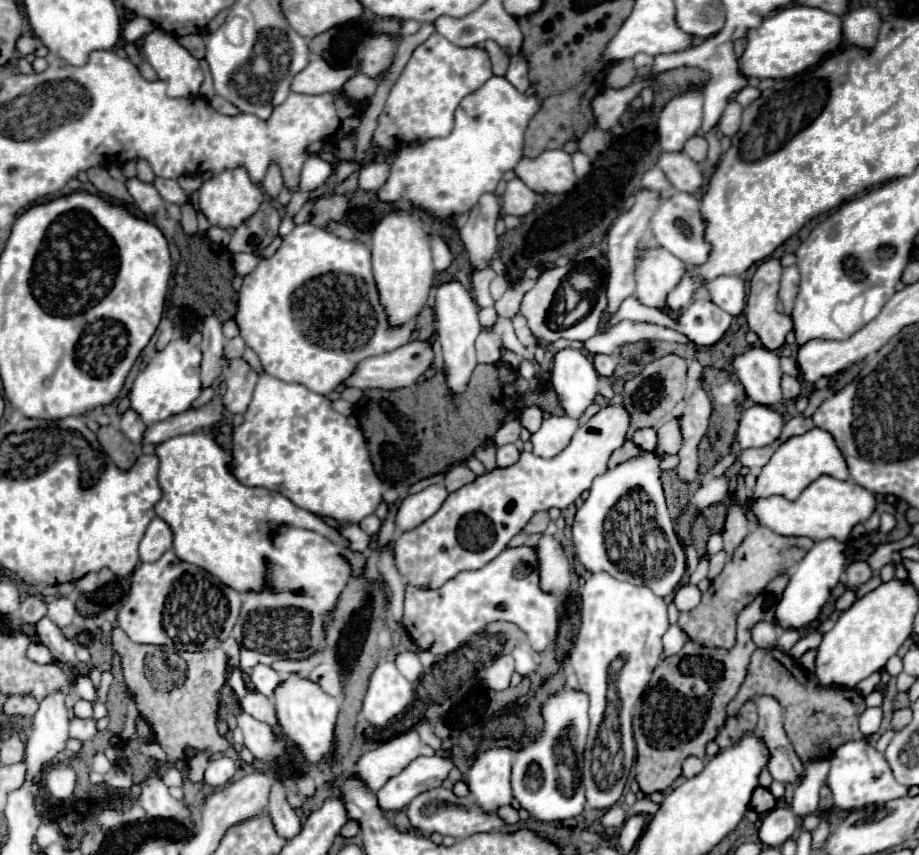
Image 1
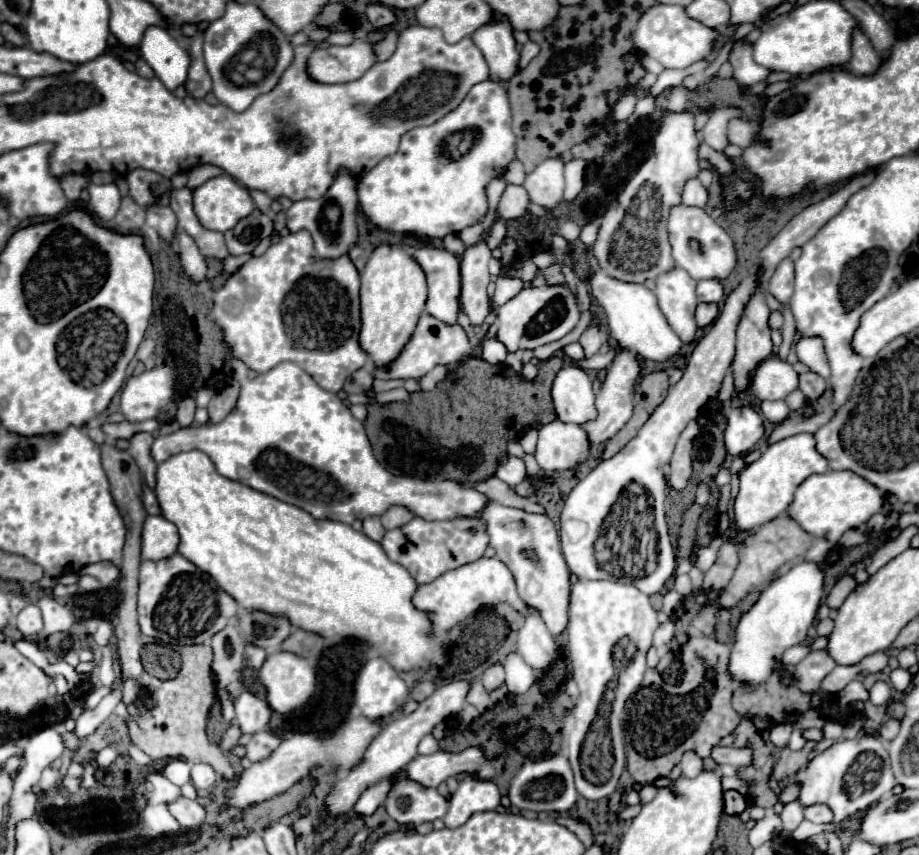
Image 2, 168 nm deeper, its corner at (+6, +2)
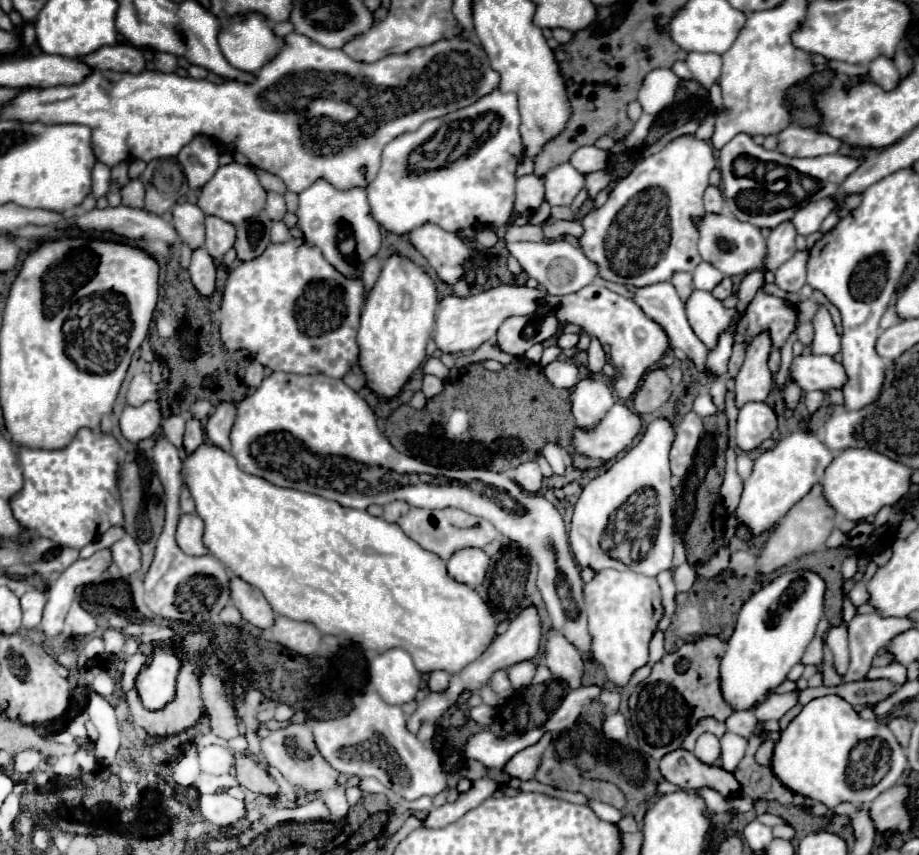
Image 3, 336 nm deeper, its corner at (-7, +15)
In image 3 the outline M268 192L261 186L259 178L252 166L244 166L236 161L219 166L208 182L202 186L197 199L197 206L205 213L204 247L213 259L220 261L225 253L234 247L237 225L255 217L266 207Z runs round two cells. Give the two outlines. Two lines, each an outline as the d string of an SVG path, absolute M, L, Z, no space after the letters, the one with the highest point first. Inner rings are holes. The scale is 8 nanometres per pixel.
M233 161L224 166L219 166L213 177L202 186L197 199L197 206L205 215L218 216L237 227L245 220L249 220L259 212L264 211L267 194L268 192L261 186L252 166L244 166L244 164Z
M206 215L205 217L205 242L204 247L213 259L220 261L225 253L234 247L236 241L236 227L218 216Z

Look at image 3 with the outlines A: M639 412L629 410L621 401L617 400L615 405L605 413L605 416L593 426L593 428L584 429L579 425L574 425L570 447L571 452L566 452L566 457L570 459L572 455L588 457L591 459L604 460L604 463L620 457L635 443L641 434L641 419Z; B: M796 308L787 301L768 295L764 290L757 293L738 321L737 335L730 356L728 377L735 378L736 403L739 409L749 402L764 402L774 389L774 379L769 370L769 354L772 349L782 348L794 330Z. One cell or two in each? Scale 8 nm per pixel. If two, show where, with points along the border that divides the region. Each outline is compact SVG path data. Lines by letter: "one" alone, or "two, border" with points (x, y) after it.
A: one
B: two, border (773, 348), (769, 333), (766, 330), (761, 331), (745, 346), (744, 357), (735, 377)

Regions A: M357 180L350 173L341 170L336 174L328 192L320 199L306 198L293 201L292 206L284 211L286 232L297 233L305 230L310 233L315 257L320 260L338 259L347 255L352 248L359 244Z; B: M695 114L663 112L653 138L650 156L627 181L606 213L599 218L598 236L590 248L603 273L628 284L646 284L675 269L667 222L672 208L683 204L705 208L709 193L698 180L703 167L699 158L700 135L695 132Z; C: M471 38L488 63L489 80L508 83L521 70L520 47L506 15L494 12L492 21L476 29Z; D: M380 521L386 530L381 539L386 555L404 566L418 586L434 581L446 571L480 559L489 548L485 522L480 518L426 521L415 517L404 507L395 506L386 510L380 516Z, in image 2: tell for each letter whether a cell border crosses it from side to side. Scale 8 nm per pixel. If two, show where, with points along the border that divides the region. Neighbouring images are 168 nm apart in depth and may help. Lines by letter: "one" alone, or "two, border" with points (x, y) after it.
A: one
B: two, border (696, 178), (690, 179), (684, 185), (681, 194), (682, 203)
C: one
D: two, border (414, 517), (400, 526), (386, 530)

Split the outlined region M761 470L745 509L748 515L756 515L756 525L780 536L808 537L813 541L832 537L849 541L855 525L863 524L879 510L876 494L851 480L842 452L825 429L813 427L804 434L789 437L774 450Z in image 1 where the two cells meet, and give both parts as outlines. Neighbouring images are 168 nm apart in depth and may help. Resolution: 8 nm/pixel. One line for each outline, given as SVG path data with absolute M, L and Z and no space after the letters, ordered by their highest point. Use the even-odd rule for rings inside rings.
M813 427L804 434L789 437L787 441L782 442L761 470L756 480L754 497L778 495L794 501L821 475L830 475L841 481L851 480L848 465L834 437L829 431L818 427Z
M821 475L810 483L798 499L789 501L785 497L771 495L771 497L747 498L745 509L748 515L756 515L756 525L766 527L775 534L784 537L808 537L813 541L821 541L830 537L849 541L850 531L856 524L863 524L872 513L879 510L878 497L875 493L860 487L854 480L841 481L830 475Z

